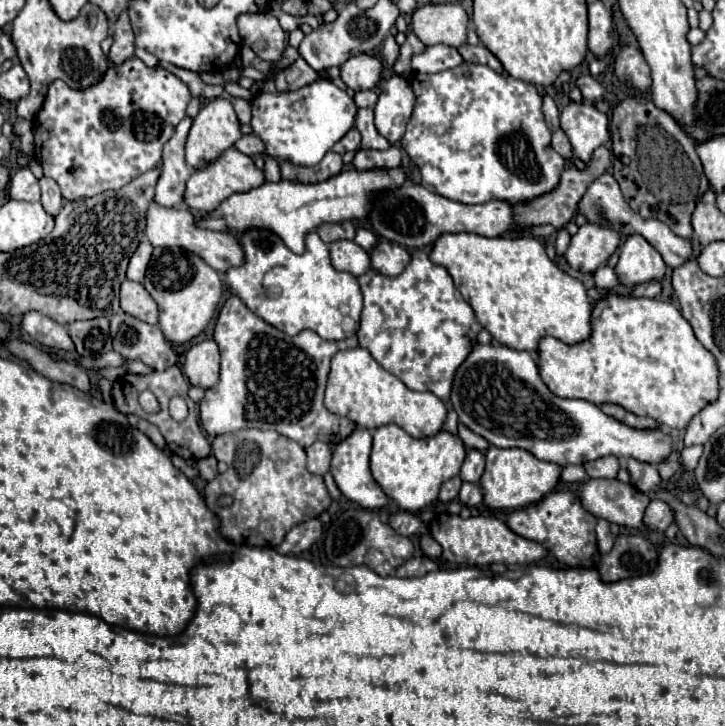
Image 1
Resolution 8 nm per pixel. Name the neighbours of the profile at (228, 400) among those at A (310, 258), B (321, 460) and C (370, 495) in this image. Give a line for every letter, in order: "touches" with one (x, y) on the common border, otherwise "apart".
A: touches (282, 330)
B: touches (315, 441)
C: touches (346, 436)

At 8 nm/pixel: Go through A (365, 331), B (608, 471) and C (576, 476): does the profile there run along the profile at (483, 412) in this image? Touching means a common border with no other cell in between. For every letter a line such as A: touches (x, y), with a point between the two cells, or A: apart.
A: touches (457, 368)
B: touches (604, 456)
C: touches (572, 464)

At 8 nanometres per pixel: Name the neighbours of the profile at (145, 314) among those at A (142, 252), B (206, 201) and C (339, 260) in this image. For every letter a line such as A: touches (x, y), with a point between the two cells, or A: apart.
A: touches (134, 280)
B: apart
C: apart

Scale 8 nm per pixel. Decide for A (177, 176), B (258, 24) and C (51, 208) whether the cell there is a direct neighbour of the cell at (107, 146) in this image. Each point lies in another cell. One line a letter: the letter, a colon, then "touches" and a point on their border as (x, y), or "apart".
A: touches (169, 139)
B: apart
C: touches (57, 184)

